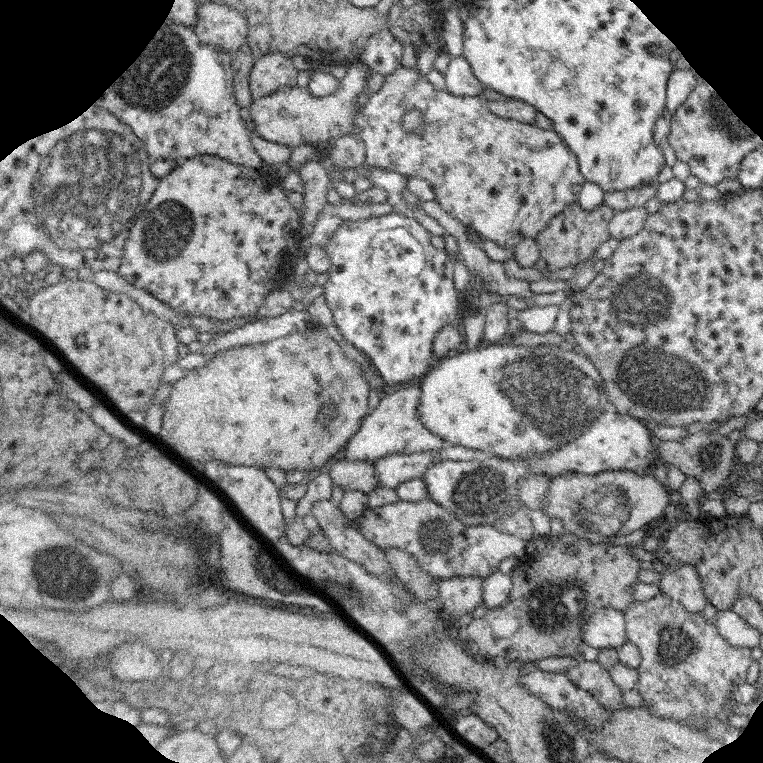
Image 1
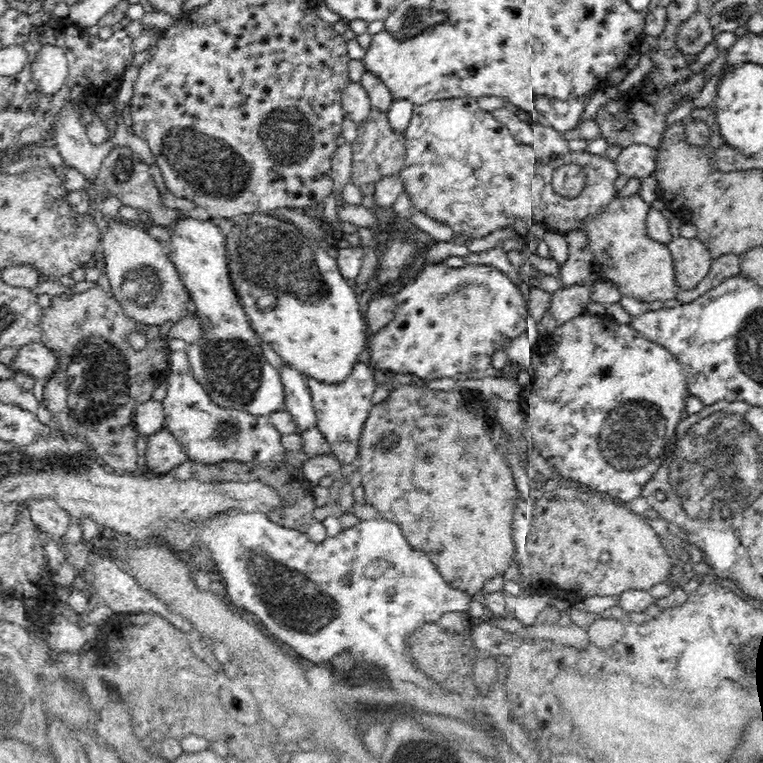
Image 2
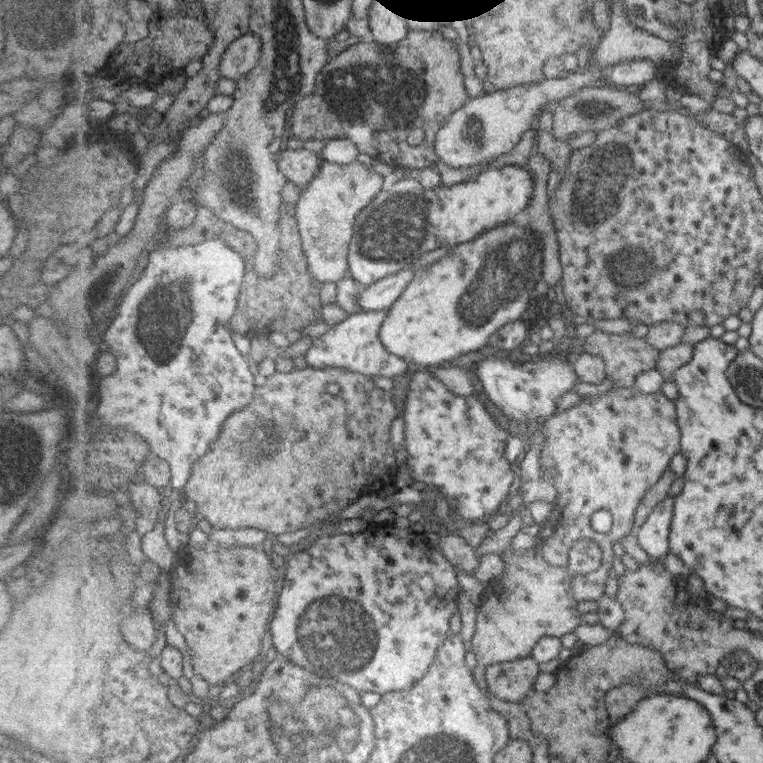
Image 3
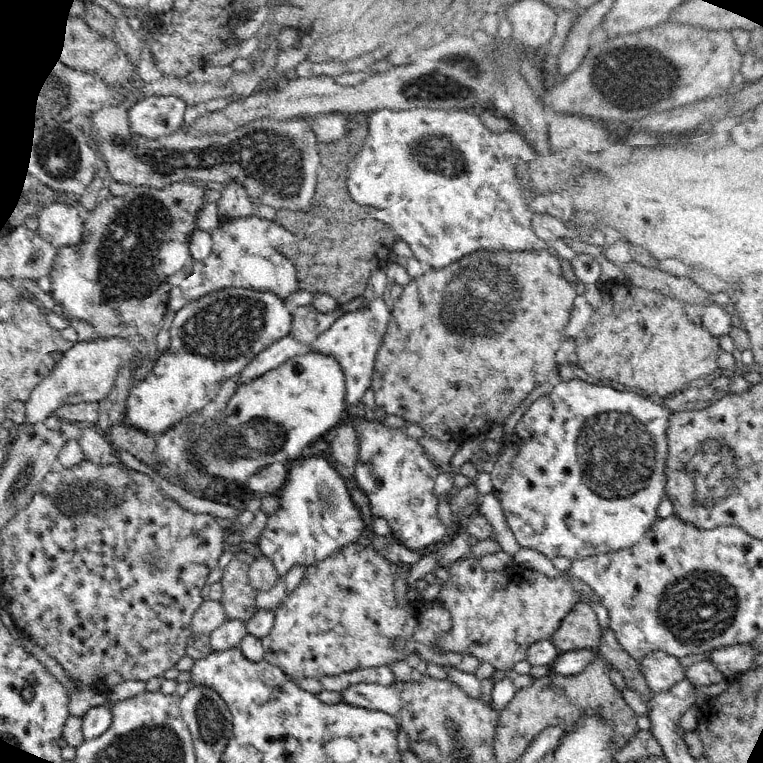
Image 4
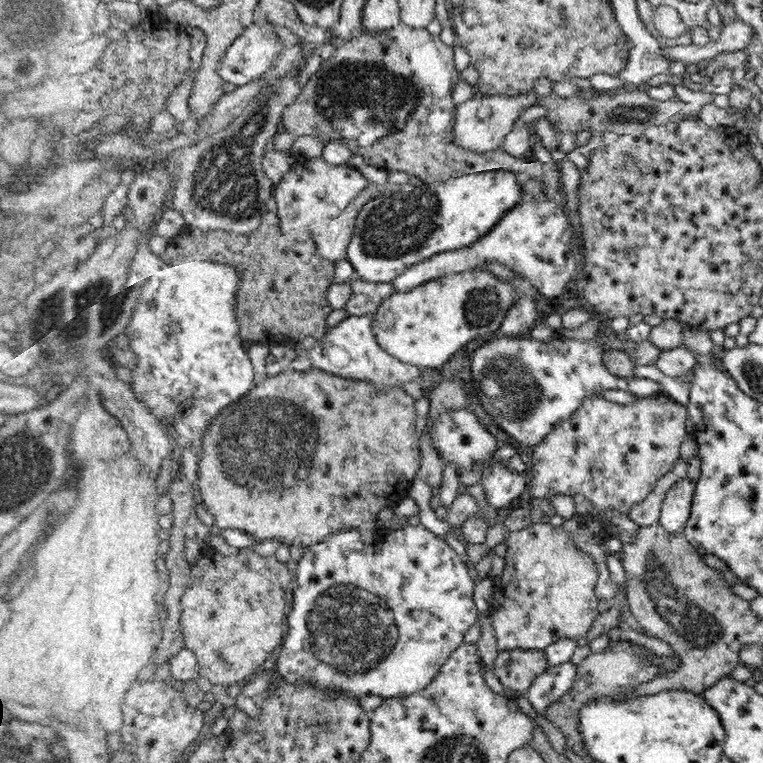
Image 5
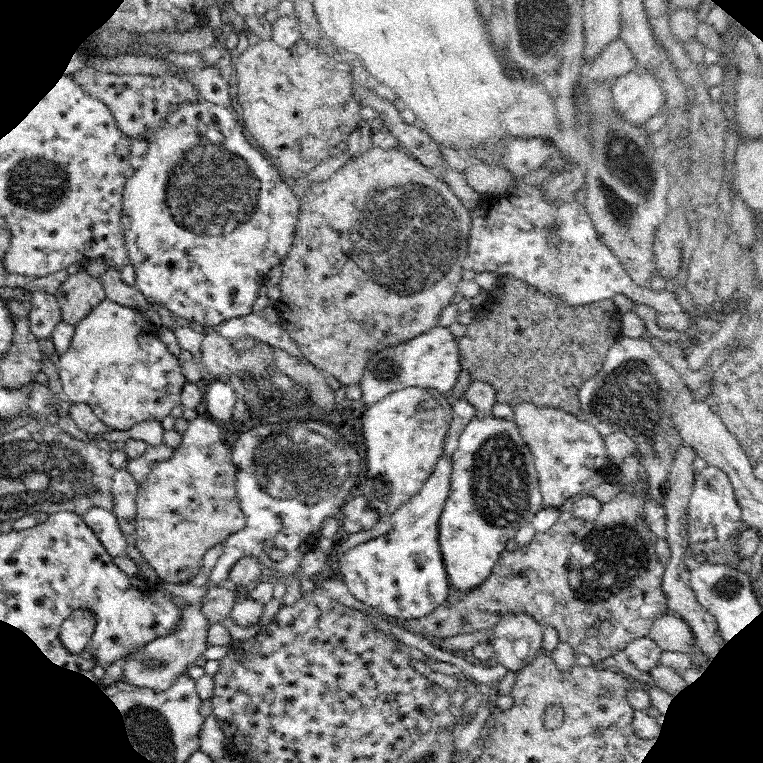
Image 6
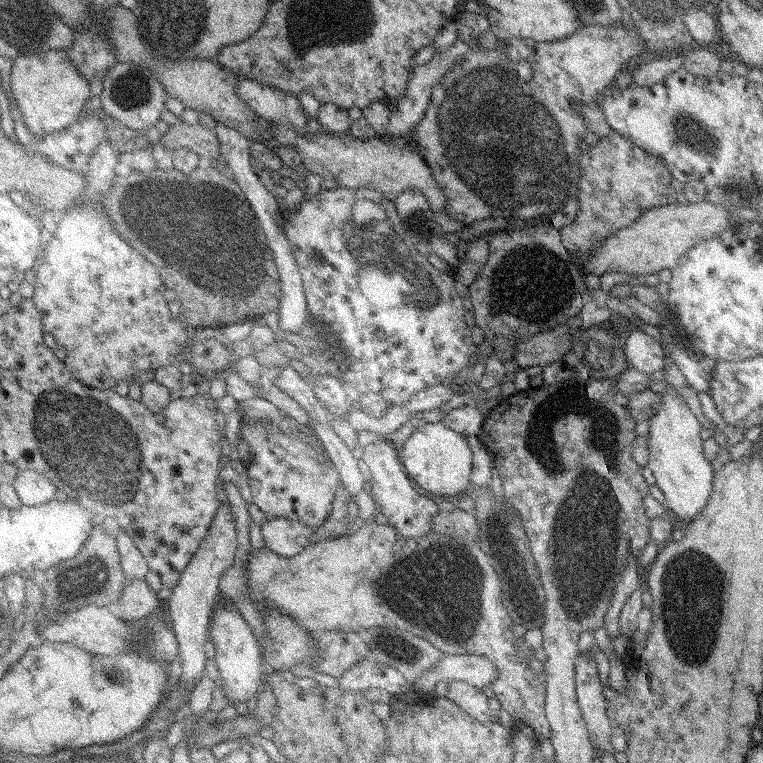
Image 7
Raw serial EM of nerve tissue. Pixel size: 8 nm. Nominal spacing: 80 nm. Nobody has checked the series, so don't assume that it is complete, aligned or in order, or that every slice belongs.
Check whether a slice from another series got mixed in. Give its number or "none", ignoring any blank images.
7

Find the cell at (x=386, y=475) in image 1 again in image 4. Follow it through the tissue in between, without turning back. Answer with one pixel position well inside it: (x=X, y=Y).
(x=280, y=352)

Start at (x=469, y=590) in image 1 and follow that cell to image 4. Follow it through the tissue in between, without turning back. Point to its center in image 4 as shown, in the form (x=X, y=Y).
(x=233, y=203)

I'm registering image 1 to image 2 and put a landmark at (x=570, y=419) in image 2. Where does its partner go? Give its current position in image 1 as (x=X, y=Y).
(x=218, y=272)

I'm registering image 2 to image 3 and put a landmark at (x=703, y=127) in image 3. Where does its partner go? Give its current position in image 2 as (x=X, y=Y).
(x=153, y=52)

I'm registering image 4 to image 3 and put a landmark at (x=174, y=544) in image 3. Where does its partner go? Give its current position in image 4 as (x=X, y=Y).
(x=604, y=268)

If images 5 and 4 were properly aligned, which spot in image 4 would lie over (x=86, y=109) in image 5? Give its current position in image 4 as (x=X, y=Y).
(x=265, y=2)

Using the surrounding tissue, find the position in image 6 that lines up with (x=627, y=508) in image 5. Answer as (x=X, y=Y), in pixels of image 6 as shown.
(x=133, y=481)

